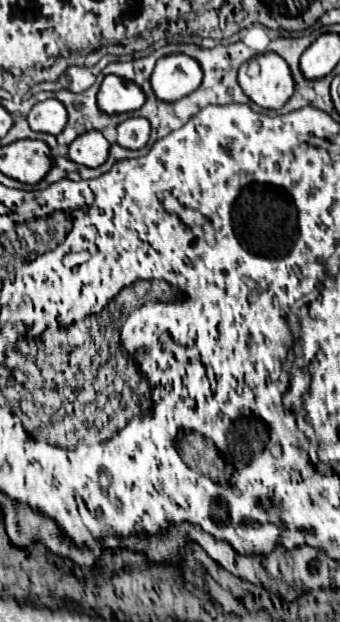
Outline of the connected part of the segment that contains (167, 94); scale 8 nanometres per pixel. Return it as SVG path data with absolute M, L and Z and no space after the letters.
M168 54L156 62L150 82L160 100L174 102L202 84L202 66L188 54Z

